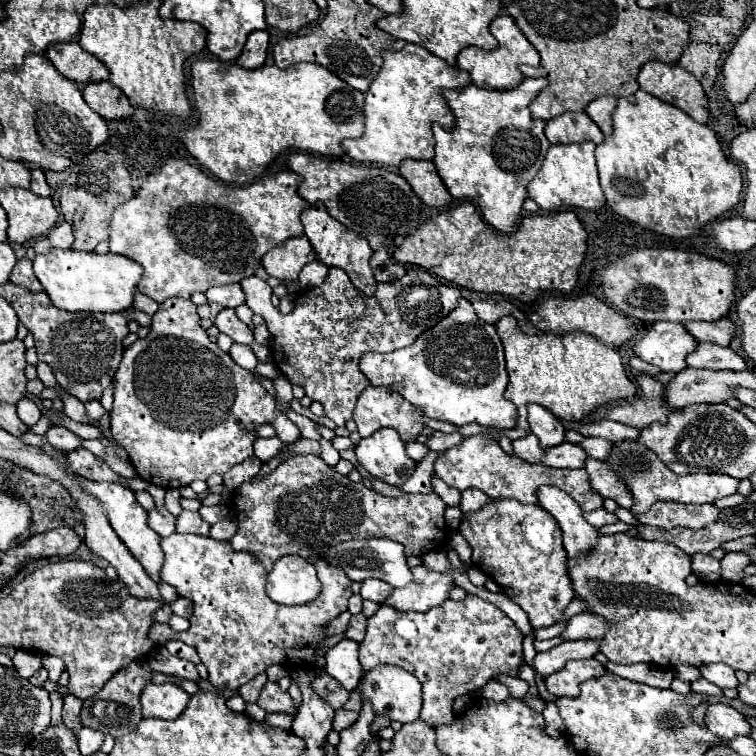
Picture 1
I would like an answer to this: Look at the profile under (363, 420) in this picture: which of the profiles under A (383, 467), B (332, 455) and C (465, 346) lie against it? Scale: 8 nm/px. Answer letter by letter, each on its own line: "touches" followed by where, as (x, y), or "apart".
A: touches (386, 427)
B: apart
C: touches (400, 395)

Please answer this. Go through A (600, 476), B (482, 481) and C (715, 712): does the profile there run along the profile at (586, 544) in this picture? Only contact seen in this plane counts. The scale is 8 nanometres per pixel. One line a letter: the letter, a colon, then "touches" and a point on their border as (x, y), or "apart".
A: apart
B: touches (562, 491)
C: apart

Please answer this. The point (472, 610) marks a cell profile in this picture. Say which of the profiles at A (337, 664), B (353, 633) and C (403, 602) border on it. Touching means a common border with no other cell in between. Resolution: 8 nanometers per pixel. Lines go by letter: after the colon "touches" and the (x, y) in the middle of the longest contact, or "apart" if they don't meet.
A: touches (358, 659)
B: touches (365, 631)
C: touches (412, 610)

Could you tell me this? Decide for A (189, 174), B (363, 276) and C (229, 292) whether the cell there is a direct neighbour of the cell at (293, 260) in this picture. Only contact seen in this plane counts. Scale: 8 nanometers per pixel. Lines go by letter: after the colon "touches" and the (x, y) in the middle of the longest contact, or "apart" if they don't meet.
A: touches (277, 245)
B: touches (311, 246)
C: apart

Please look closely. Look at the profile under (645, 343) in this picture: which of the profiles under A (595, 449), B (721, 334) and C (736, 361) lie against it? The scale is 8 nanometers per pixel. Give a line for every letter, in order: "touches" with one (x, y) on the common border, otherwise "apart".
A: apart
B: touches (689, 333)
C: touches (688, 354)

